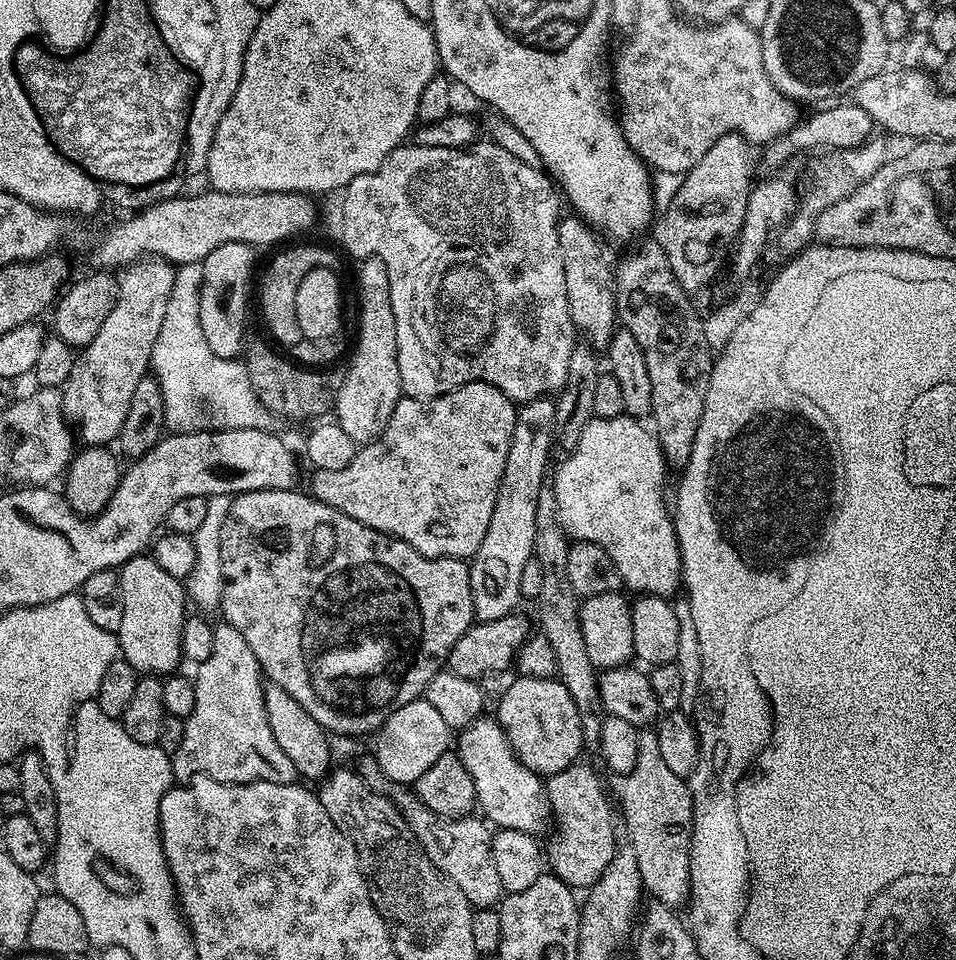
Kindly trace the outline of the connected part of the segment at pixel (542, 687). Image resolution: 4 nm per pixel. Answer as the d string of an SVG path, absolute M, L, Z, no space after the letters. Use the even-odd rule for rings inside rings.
M521 675L500 696L500 705L494 718L506 734L510 746L520 763L541 778L547 778L566 770L581 759L580 748L585 747L582 738L582 722L578 718L578 706L570 698L570 690L558 678L543 680Z

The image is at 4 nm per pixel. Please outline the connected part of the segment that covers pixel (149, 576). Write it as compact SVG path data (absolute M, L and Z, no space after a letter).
M141 554L121 564L122 626L118 633L119 655L137 673L165 677L182 664L182 626L186 619L186 588L175 580L151 555Z

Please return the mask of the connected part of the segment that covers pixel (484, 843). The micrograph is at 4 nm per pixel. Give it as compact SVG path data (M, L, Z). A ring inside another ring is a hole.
M375 755L362 757L354 764L354 768L360 773L361 780L365 780L373 790L385 796L395 806L430 862L434 862L434 866L438 866L438 870L442 870L442 874L446 874L446 878L450 878L450 882L454 882L454 886L458 886L458 890L466 894L473 909L499 905L504 887L502 882L498 882L498 870L494 870L492 832L483 819L475 820L475 815L472 814L457 817L434 814L434 810L423 804L409 785L388 780L379 769Z

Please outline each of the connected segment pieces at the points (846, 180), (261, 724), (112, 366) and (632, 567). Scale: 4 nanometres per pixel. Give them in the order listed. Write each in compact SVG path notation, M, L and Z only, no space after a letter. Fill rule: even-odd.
M869 139L861 148L841 148L821 155L824 157L813 166L812 173L808 176L808 185L801 187L798 192L798 207L787 225L788 237L784 240L784 248L788 254L802 252L809 247L814 240L818 216L836 202L842 202L847 196L854 194L884 165L884 144L876 139Z
M220 622L213 627L214 646L210 649L210 658L206 658L206 662L195 665L194 679L194 714L190 714L188 719L184 721L184 737L182 738L182 746L178 746L178 750L171 753L172 757L172 775L177 781L188 782L193 778L207 778L209 780L217 780L223 784L249 784L250 782L274 782L275 784L294 784L297 783L298 777L294 770L294 762L290 762L290 758L286 758L282 746L278 746L278 742L274 742L274 733L270 730L270 722L266 722L266 704L264 702L264 685L265 677L260 671L260 663L258 658L254 658L254 650L250 650L250 645L246 643L246 638L242 638L242 634L238 634L238 630L234 630L234 626L230 626L226 622Z
M141 258L135 264L127 265L122 275L116 286L114 310L110 310L106 322L102 322L94 342L79 349L73 369L62 385L64 415L78 429L79 439L81 436L83 443L88 446L108 446L119 437L122 422L126 420L126 410L130 410L130 398L134 395L134 389L144 376L149 375L154 342L158 342L158 330L162 330L162 318L166 318L170 290L174 290L176 268L159 258Z
M627 415L589 420L577 436L576 445L565 455L568 457L557 466L556 477L553 480L551 477L550 492L556 497L556 517L564 533L573 541L600 546L617 568L620 583L629 593L672 598L682 588L680 543L669 505L668 508L664 505L664 455L655 435L643 426L639 419Z

